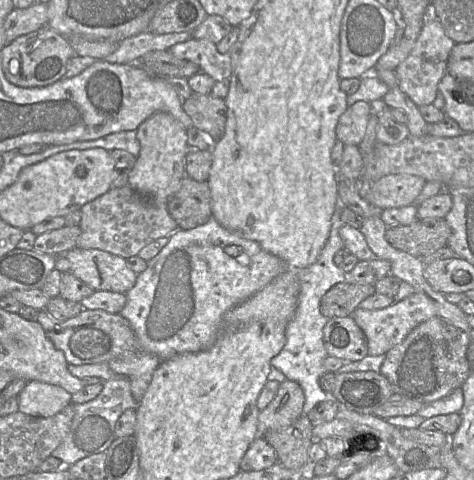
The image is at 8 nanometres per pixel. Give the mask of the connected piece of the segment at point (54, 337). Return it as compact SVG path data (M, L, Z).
M88 309L63 321L54 320L45 310L38 311L37 314L36 322L45 330L53 345L63 352L69 364L79 366L106 363L111 370L129 381L133 398L138 403L142 400L161 361L156 355L142 350L133 329L124 317L104 310Z

